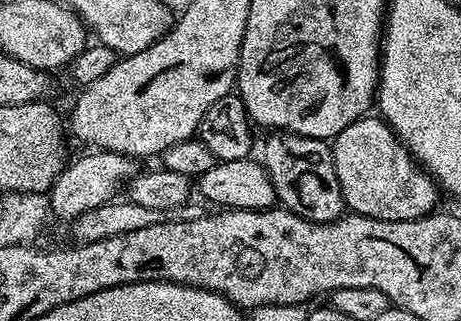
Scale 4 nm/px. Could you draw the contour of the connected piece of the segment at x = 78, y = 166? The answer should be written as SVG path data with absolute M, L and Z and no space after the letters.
M92 150L91 155L83 155L80 159L72 158L49 188L50 214L59 219L73 221L85 211L97 209L103 203L110 203L115 195L124 190L137 174L136 160L130 155L122 155L116 151Z

